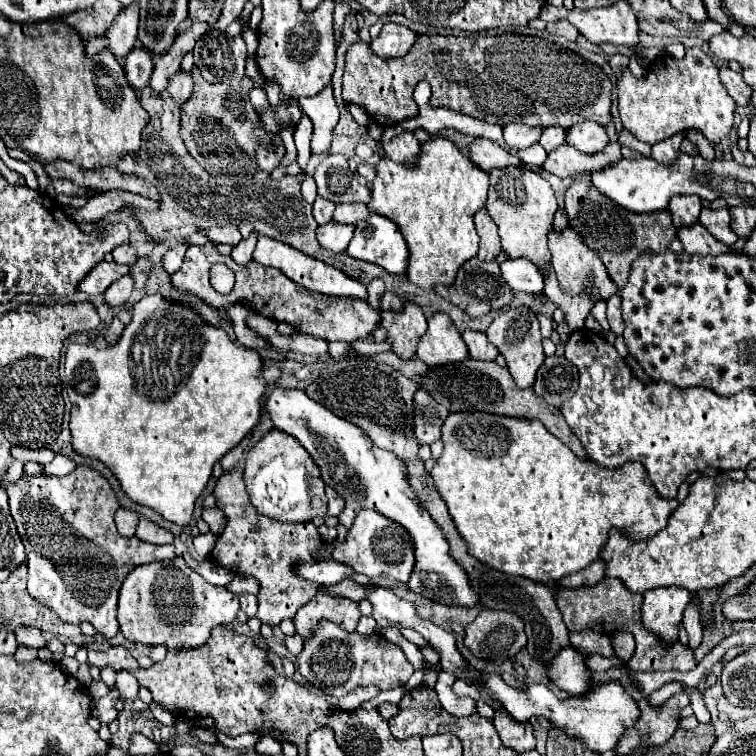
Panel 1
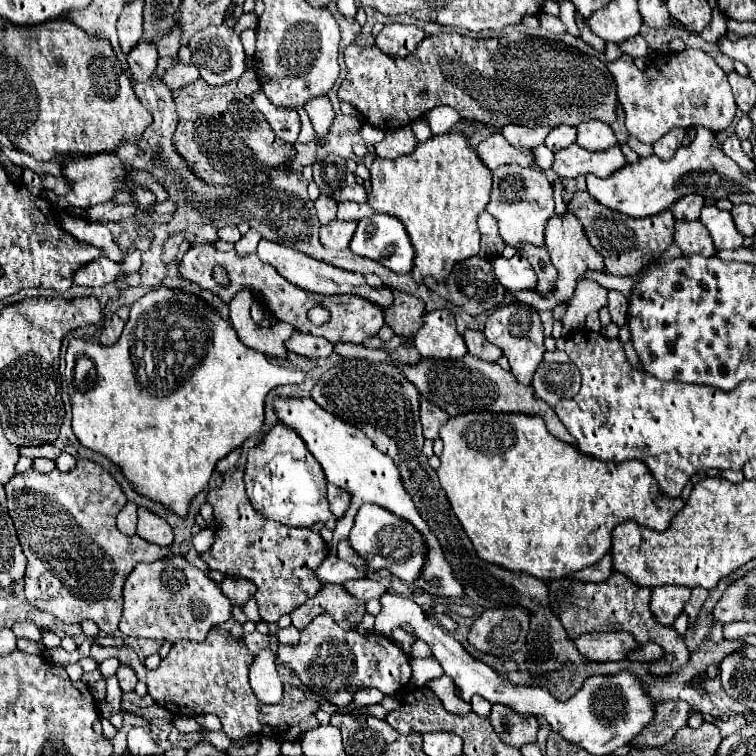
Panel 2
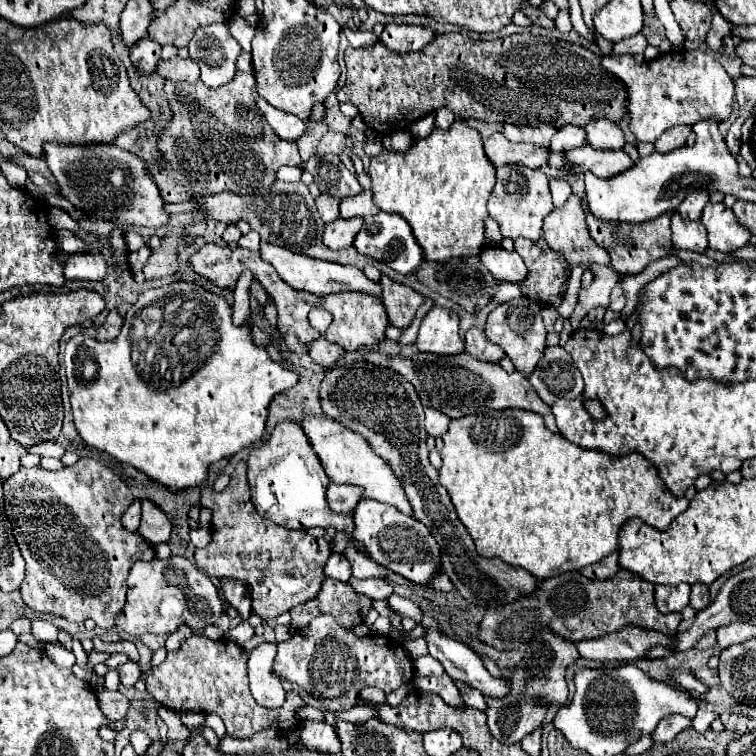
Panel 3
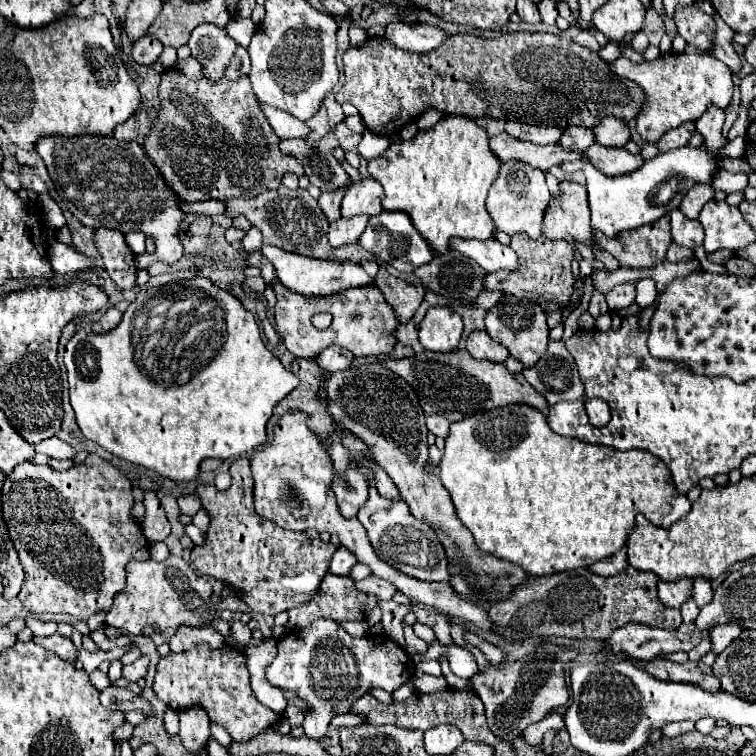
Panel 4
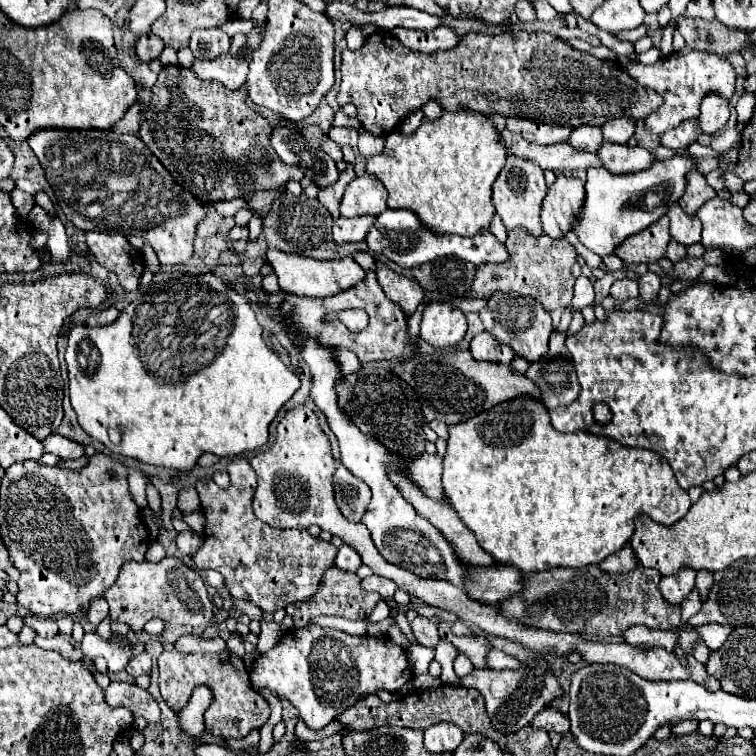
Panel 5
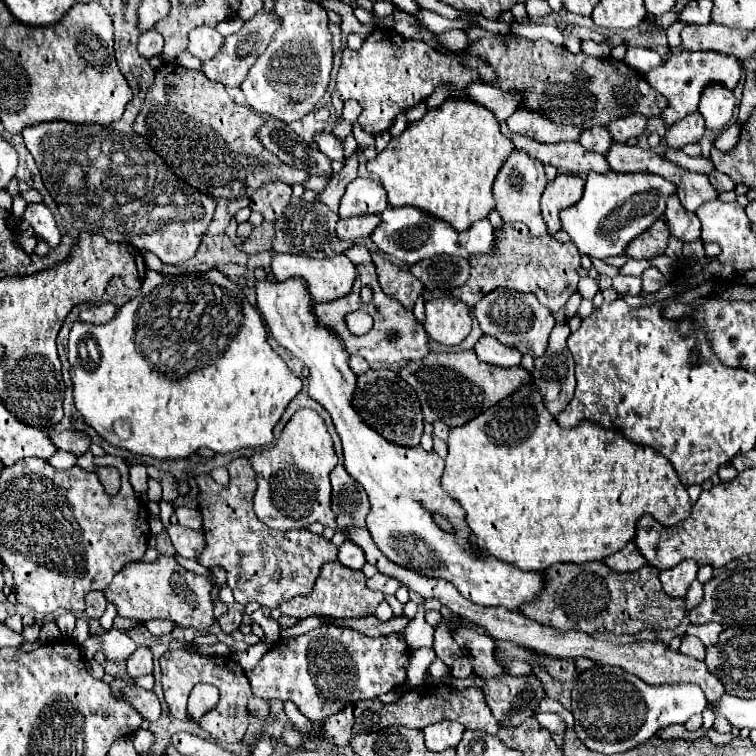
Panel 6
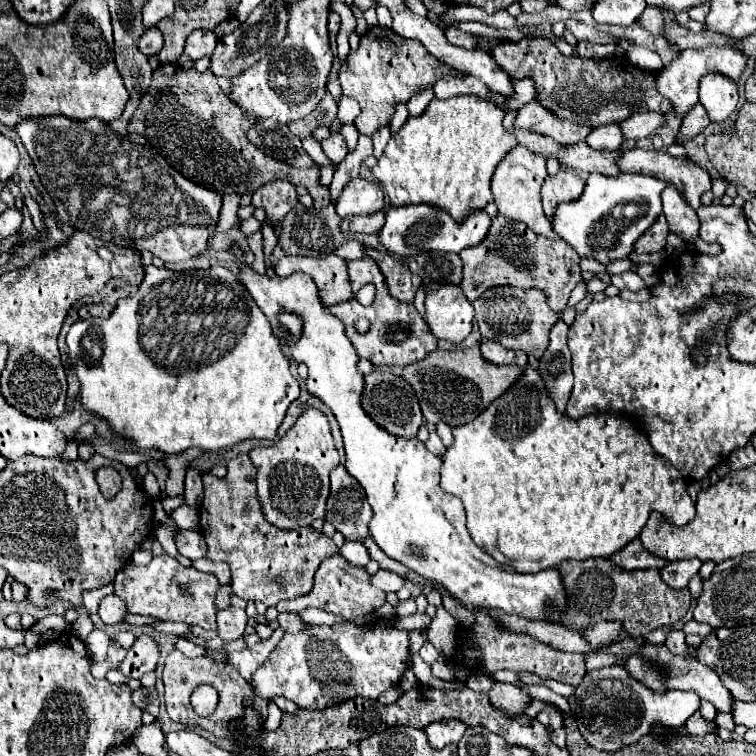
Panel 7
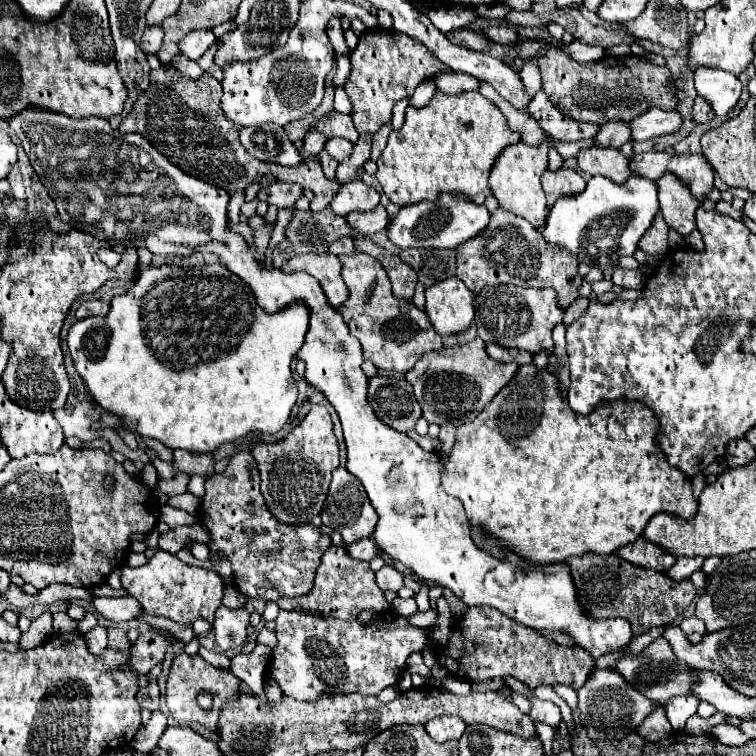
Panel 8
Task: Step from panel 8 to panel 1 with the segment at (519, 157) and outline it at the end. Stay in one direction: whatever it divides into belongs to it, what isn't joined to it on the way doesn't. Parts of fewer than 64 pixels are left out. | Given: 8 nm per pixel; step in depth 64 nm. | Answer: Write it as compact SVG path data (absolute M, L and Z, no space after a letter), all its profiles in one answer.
M496 168L490 172L490 192L488 192L488 202L486 210L492 216L492 220L498 224L498 234L502 238L502 250L510 254L510 258L524 256L532 260L536 267L543 272L546 268L544 279L544 294L556 302L562 292L558 286L558 280L552 265L550 264L550 252L548 252L548 230L552 228L552 216L556 212L556 198L550 188L550 184L534 170L528 168Z

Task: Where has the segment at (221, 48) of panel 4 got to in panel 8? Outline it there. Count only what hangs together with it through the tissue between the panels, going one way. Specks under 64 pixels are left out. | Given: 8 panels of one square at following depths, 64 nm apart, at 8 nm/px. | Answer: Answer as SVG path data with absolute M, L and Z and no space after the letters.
M212 30L190 32L188 36L184 36L184 40L180 40L180 54L196 62L212 46L212 42L216 42L216 36L212 34Z

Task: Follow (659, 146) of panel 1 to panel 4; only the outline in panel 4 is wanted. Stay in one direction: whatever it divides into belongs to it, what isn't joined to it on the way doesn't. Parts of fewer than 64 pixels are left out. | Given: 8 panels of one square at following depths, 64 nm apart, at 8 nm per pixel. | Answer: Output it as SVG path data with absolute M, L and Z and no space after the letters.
M694 122L680 124L680 128L674 128L674 130L666 132L666 134L656 142L656 146L658 146L662 152L676 150L676 148L684 148L684 146L688 146L694 130L696 130L696 124L694 124Z

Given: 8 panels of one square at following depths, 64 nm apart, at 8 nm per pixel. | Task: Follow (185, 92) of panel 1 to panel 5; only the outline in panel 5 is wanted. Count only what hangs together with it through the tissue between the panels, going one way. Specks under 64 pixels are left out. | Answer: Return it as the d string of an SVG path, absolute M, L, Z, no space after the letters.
M254 22L250 34L232 36L232 46L224 56L218 56L216 60L196 60L192 70L202 80L218 80L232 90L242 88L242 84L246 82L248 66L252 62L252 52L264 38L264 28L266 22Z

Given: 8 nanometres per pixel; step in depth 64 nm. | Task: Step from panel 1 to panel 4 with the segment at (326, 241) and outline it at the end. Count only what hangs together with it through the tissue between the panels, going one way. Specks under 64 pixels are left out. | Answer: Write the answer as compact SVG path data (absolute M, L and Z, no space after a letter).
M354 216L354 218L338 218L330 222L328 230L328 240L334 248L358 242L364 228L368 224L368 216Z

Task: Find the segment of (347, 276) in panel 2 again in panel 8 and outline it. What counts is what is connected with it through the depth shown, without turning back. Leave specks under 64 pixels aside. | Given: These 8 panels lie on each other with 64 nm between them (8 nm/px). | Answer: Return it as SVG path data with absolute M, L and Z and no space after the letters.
M304 254L304 256L294 256L292 260L288 260L282 270L286 272L296 272L296 270L304 270L308 274L312 274L324 294L328 296L328 302L334 308L340 308L340 304L344 304L344 300L348 300L348 288L340 276L340 260L334 254Z

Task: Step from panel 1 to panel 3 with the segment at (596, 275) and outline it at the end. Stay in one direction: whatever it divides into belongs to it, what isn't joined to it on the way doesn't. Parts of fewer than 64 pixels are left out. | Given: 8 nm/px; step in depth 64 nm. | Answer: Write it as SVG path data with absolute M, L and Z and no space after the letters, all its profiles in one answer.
M570 194L570 198L564 202L562 208L554 208L546 218L544 218L544 240L550 248L560 250L568 264L580 264L580 266L588 266L588 264L609 265L610 256L608 252L604 252L604 248L600 248L590 232L588 232L588 224L586 224L586 210L584 210L584 198L580 198L578 194Z

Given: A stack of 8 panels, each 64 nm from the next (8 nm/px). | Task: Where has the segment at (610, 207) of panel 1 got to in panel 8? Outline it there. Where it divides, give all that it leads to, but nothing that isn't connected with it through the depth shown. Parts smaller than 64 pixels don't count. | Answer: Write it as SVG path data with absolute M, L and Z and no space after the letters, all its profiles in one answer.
M658 212L656 220L652 222L652 228L648 228L648 232L642 236L638 248L650 256L666 256L668 254L668 230L670 230L668 224Z

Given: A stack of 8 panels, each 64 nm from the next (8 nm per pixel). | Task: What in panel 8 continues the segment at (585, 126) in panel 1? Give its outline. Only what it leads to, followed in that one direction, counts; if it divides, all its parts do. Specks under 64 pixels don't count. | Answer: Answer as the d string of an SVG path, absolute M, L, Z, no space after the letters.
M652 108L630 122L632 140L652 140L656 136L674 134L682 128L684 118L676 110Z

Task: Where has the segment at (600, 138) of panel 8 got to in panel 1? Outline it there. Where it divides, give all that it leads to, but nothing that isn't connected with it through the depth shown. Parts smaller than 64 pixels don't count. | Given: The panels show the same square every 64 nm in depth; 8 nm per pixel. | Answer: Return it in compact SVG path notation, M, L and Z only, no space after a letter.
M560 126L544 128L544 134L540 138L540 144L544 146L544 150L552 152L552 148L558 148L560 144L564 144L564 132L568 132L568 130L560 128Z

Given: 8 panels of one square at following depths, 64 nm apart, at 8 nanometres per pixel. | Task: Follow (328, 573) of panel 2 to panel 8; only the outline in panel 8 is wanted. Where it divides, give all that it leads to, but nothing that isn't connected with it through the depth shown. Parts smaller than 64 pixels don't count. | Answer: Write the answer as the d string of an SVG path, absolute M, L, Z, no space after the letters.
M368 536L368 538L364 538L364 540L356 542L356 544L350 544L350 546L346 546L346 548L348 548L350 556L354 556L354 558L358 558L358 560L366 560L366 562L370 562L370 560L372 560L374 556L378 556L378 552L380 552L380 548L376 548L372 536Z

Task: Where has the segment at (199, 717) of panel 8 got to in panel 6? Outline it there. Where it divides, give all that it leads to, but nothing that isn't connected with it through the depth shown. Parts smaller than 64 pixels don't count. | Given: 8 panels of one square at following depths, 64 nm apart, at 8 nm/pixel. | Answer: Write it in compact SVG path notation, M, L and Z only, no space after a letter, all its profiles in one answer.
M174 650L174 652L166 652L160 658L162 664L162 688L164 688L164 698L170 710L170 716L178 718L178 720L186 720L192 722L190 714L188 714L188 694L190 690L200 684L200 682L208 682L214 684L220 690L220 702L214 710L210 710L208 714L204 714L200 720L194 720L200 728L204 728L217 743L226 750L234 750L237 743L241 743L248 726L246 714L248 710L260 718L266 718L270 712L270 704L262 698L256 698L250 690L248 678L242 672L242 668L232 660L232 656L202 656L202 654L188 654L184 650Z

